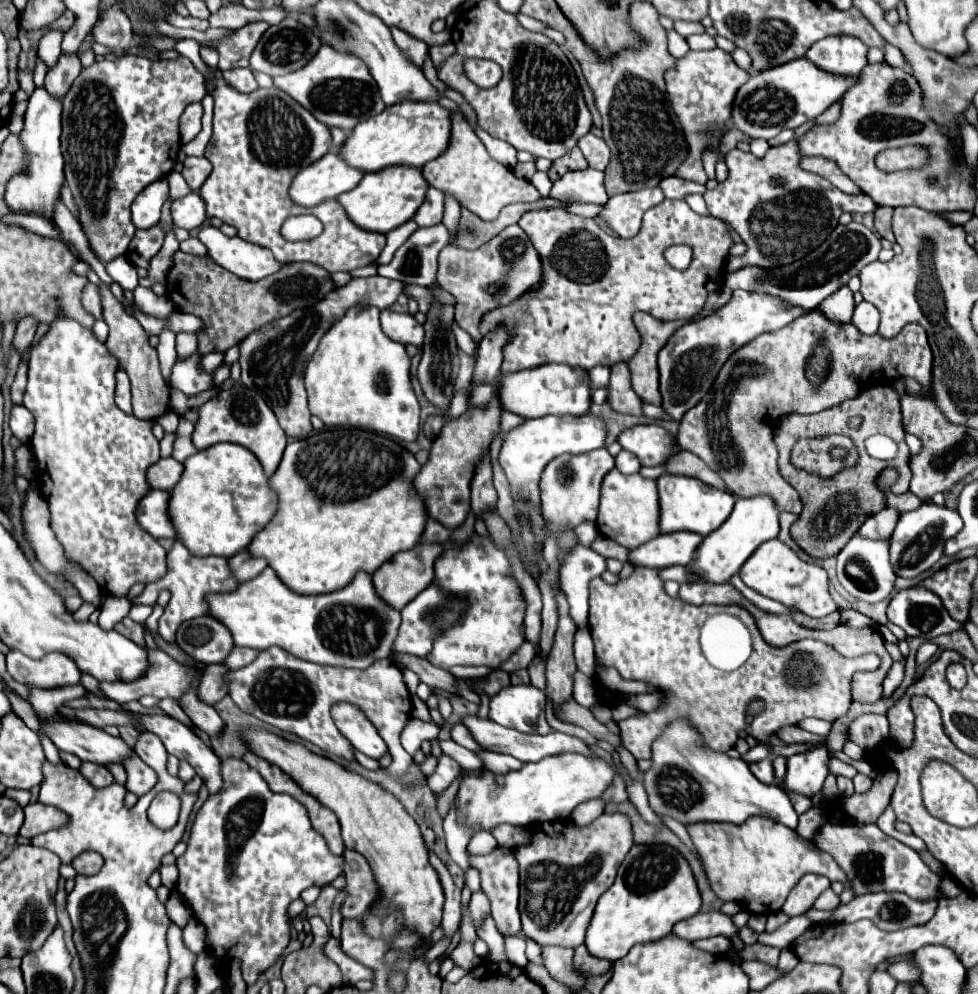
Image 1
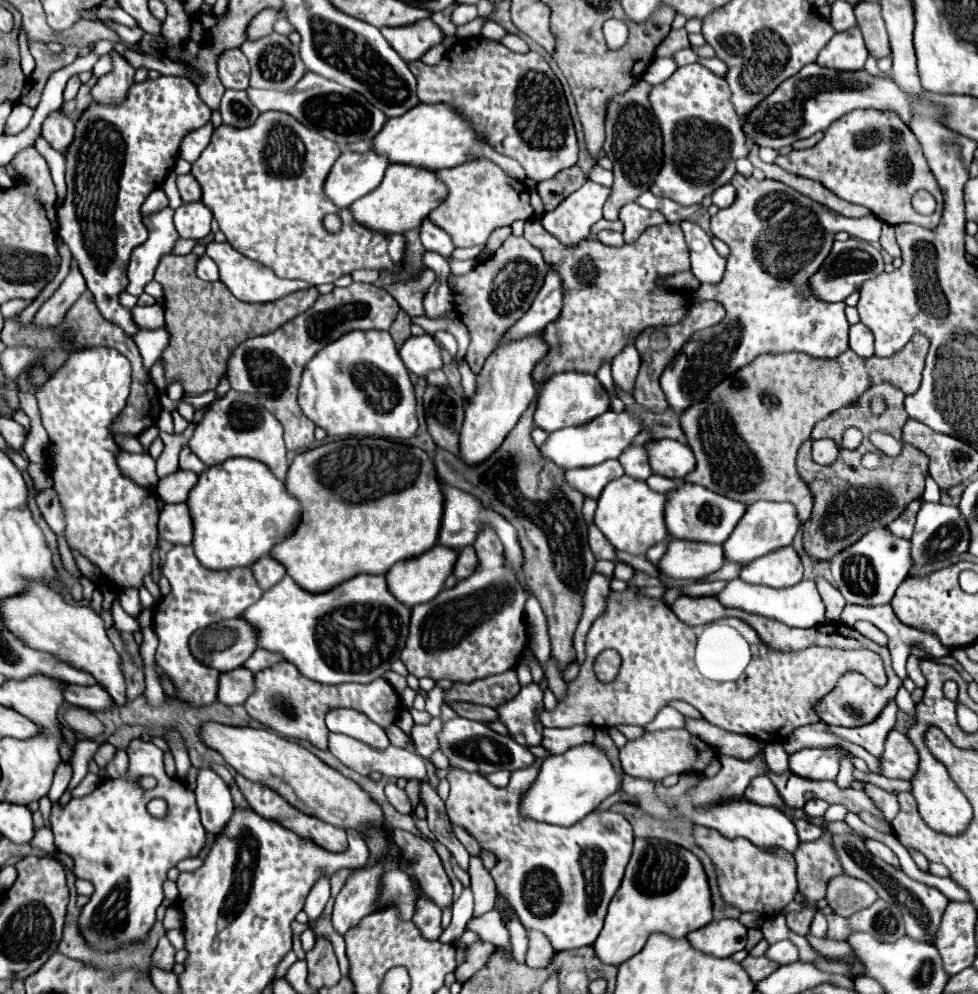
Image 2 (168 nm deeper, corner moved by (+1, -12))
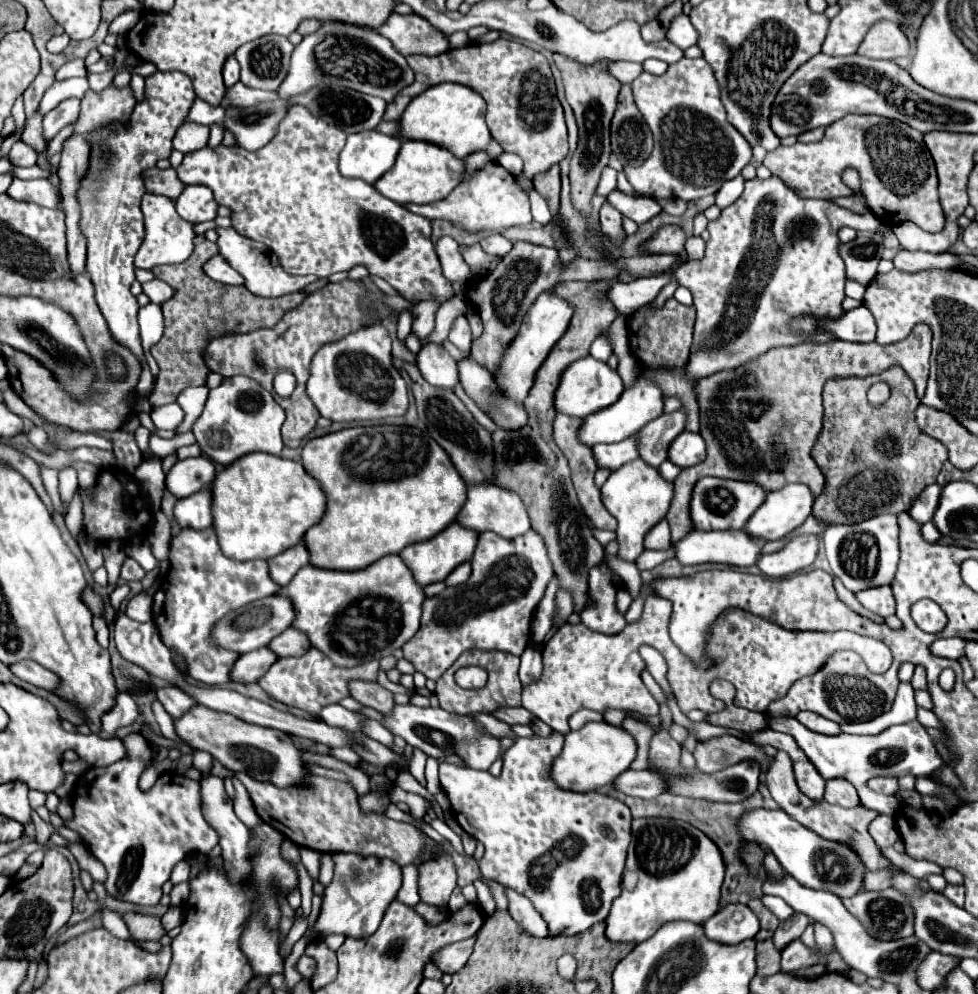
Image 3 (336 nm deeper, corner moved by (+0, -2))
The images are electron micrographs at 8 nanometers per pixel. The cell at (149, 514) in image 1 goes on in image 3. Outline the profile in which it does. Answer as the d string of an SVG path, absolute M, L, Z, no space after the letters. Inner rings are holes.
M205 488L189 498L183 498L175 506L175 520L181 528L203 530L213 524L211 518L211 488Z

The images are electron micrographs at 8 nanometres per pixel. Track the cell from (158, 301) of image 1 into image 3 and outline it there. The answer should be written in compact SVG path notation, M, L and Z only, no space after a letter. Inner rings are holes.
M145 194L141 202L141 212L145 220L145 238L135 256L135 266L151 270L153 266L159 266L159 264L185 262L193 252L195 232L193 232L193 224L189 224L177 214L175 202L171 198L163 198L157 194Z

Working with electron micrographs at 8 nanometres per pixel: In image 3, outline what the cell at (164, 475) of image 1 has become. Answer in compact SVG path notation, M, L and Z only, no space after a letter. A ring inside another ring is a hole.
M197 456L175 462L175 466L167 474L167 488L173 496L185 498L203 488L207 488L215 478L215 466L209 458Z

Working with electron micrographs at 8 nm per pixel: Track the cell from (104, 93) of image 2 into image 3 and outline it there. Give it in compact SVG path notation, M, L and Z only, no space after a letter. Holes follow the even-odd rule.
M105 88L103 92L87 92L81 100L81 114L75 122L73 134L89 136L89 132L95 132L97 128L109 128L115 122L125 124L129 120L131 112L135 108L135 98L131 88Z

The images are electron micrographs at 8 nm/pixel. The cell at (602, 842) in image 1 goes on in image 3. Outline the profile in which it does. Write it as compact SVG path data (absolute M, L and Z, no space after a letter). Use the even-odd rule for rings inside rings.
M553 732L549 738L517 738L503 754L501 776L473 770L467 766L441 764L439 780L447 794L453 818L459 826L485 844L485 854L479 860L483 878L495 880L503 886L527 896L543 920L549 924L549 934L579 934L595 922L603 922L611 910L613 900L621 894L621 874L625 868L627 846L631 842L631 812L629 808L607 794L597 792L563 792L549 780L549 768L563 748L563 736Z

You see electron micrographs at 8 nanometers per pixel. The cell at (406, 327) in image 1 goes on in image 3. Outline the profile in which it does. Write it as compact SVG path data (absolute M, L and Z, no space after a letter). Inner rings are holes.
M439 344L423 346L417 354L417 366L423 378L437 388L453 390L459 384L457 360Z

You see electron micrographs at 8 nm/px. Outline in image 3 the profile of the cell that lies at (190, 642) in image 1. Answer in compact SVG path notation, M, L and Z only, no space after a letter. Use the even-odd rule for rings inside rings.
M273 594L261 600L255 600L243 608L239 608L237 612L227 614L225 618L221 618L213 630L213 638L217 640L217 644L221 644L223 648L229 648L233 652L245 654L257 648L267 646L275 636L279 636L281 632L285 632L291 624L293 624L293 602L285 596Z

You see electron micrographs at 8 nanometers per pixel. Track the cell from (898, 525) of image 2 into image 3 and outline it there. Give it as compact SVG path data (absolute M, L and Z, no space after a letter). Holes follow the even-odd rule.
M931 484L927 486L921 496L915 500L913 508L909 510L909 516L921 524L929 522L933 518L933 512L937 510L937 504L939 504L939 498L941 498L941 488L939 484Z

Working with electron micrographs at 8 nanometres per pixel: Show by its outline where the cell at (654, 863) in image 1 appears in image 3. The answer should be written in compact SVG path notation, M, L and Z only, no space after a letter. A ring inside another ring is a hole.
M635 818L631 822L631 836L623 892L605 920L609 940L639 944L667 922L689 920L701 924L719 910L725 862L717 844L711 844L699 828L683 820Z

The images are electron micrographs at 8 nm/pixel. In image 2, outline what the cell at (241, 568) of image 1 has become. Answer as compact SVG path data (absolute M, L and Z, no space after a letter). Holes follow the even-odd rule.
M268 556L260 558L260 562L254 562L250 568L252 568L252 574L254 574L254 578L256 578L256 582L258 582L258 586L260 586L262 590L272 588L272 586L274 586L276 582L280 582L280 580L284 578L284 574L286 574L284 566L280 566L276 560L272 560L272 558L268 558Z

